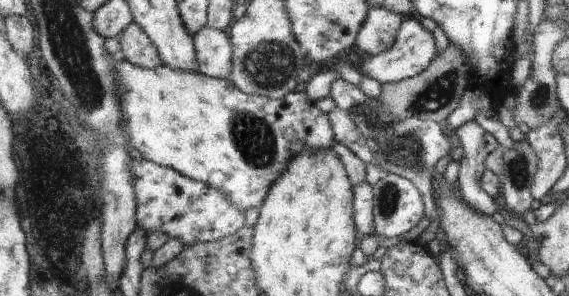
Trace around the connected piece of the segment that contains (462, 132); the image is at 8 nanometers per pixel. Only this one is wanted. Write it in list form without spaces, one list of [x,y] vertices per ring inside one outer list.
[[[475,120],[469,121],[457,128],[455,135],[460,139],[464,151],[464,155],[459,161],[460,167],[457,181],[458,192],[462,195],[462,199],[464,199],[474,211],[478,211],[480,215],[491,216],[499,212],[503,215],[514,214],[516,218],[522,222],[523,215],[518,215],[518,213],[511,211],[500,199],[490,197],[480,185],[481,174],[487,170],[485,167],[486,156],[500,147],[500,141],[498,141],[494,135],[482,129]]]

